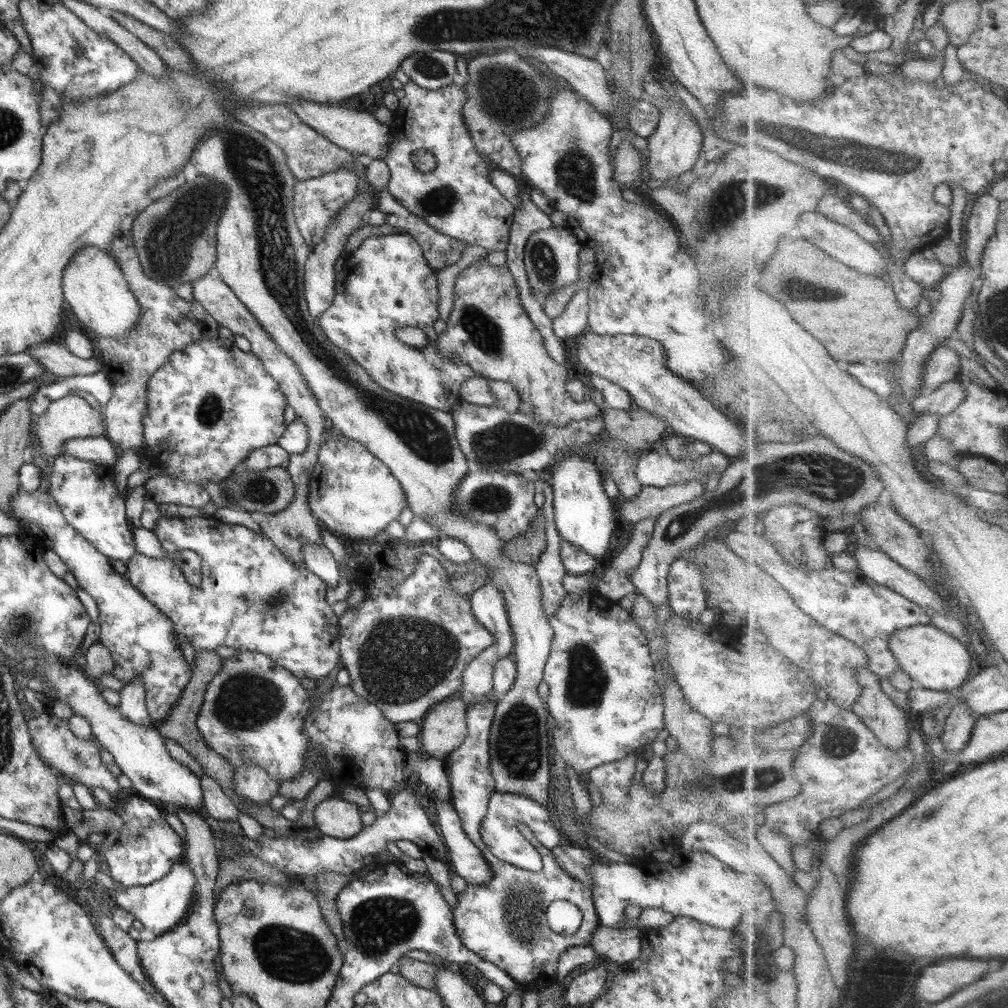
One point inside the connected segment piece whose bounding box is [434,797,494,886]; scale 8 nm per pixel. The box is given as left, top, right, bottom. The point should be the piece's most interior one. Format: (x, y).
(464, 857)

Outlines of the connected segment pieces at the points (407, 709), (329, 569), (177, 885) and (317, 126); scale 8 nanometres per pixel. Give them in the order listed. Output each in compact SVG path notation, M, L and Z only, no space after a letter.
M422 554L422 556L418 556L418 564L415 565L414 572L411 573L410 576L407 576L406 579L402 579L400 583L396 583L394 587L392 587L392 583L388 583L388 581L382 579L382 577L376 578L376 580L370 584L364 600L360 601L356 607L348 607L344 614L338 617L336 644L339 646L339 653L341 654L342 662L344 662L344 668L348 670L351 679L349 685L353 689L353 692L356 693L357 696L362 696L362 699L368 700L370 703L378 706L378 708L382 710L384 717L396 724L407 721L419 722L428 714L434 703L437 704L449 698L453 698L453 695L461 690L462 673L464 673L466 665L472 662L480 652L490 647L494 641L494 635L482 627L482 624L478 623L478 619L474 619L469 596L458 595L458 591L454 591L452 585L450 585L450 575L448 575L448 571L446 571L433 556Z
M318 544L302 546L302 560L310 572L319 576L326 583L328 589L336 588L342 579L342 574L338 568L339 563L325 546L318 546Z
M183 859L176 861L170 872L166 873L160 880L156 880L148 886L128 886L124 888L117 884L111 892L111 899L116 901L118 907L130 912L136 919L140 920L144 928L151 930L157 937L176 928L186 920L190 906L196 896L196 875L190 869L190 865Z
M292 97L288 107L300 117L304 124L308 124L310 128L314 128L324 138L327 138L330 142L350 154L366 154L370 158L382 159L384 153L388 151L390 143L398 138L393 132L391 125L378 122L372 113L366 110L358 111L358 109L344 108L340 104L320 104L316 103L316 101L300 99L300 97Z

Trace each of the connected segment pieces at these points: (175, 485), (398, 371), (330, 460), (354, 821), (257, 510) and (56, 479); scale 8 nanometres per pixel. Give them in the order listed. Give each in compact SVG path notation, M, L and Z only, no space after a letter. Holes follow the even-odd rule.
M161 475L149 479L144 485L146 492L156 503L180 504L201 508L210 502L210 493L204 486Z
M402 233L366 238L356 252L349 254L343 271L344 275L335 274L335 300L316 322L330 343L350 355L378 385L387 391L425 404L427 407L452 412L453 406L461 400L462 382L479 375L460 359L450 361L444 355L440 355L441 351L437 346L439 335L433 327L440 314L437 274L426 262L418 242ZM406 326L418 327L426 332L428 344L425 348L411 348L396 339L394 335L396 329Z
M344 435L330 436L321 443L317 462L310 474L308 500L312 514L322 527L337 536L344 536L346 540L374 539L392 521L398 520L404 507L409 506L406 494L391 470L378 457L368 452L366 446Z
M332 794L315 806L313 816L319 832L344 840L353 838L362 830L362 811L359 805L342 799L340 794Z
M241 464L236 472L232 476L228 476L225 481L228 483L228 489L224 489L223 493L228 500L232 501L231 506L255 516L262 513L277 513L286 509L296 495L296 487L290 473L284 467L270 467L252 471L252 469L244 469Z
M66 453L56 456L52 467L52 475L49 477L50 488L47 492L58 504L60 512L64 514L68 524L78 531L94 548L98 549L104 556L112 560L121 560L126 566L128 561L136 554L136 545L130 523L126 519L125 497L127 492L120 494L116 488L113 467L100 465L94 461L80 460Z

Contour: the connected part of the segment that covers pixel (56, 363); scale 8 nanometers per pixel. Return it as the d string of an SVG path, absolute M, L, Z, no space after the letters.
M42 342L26 352L58 378L96 374L103 369L103 364L97 356L82 359L69 352L62 344Z

